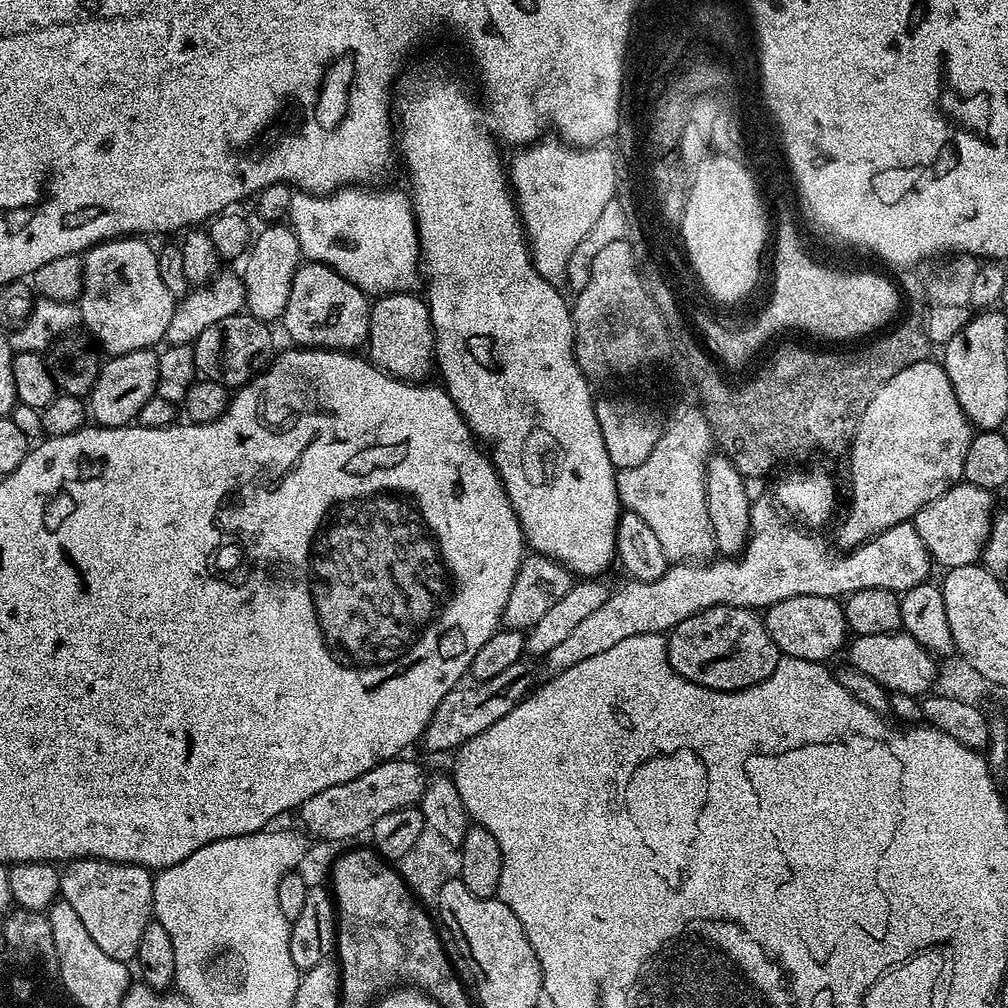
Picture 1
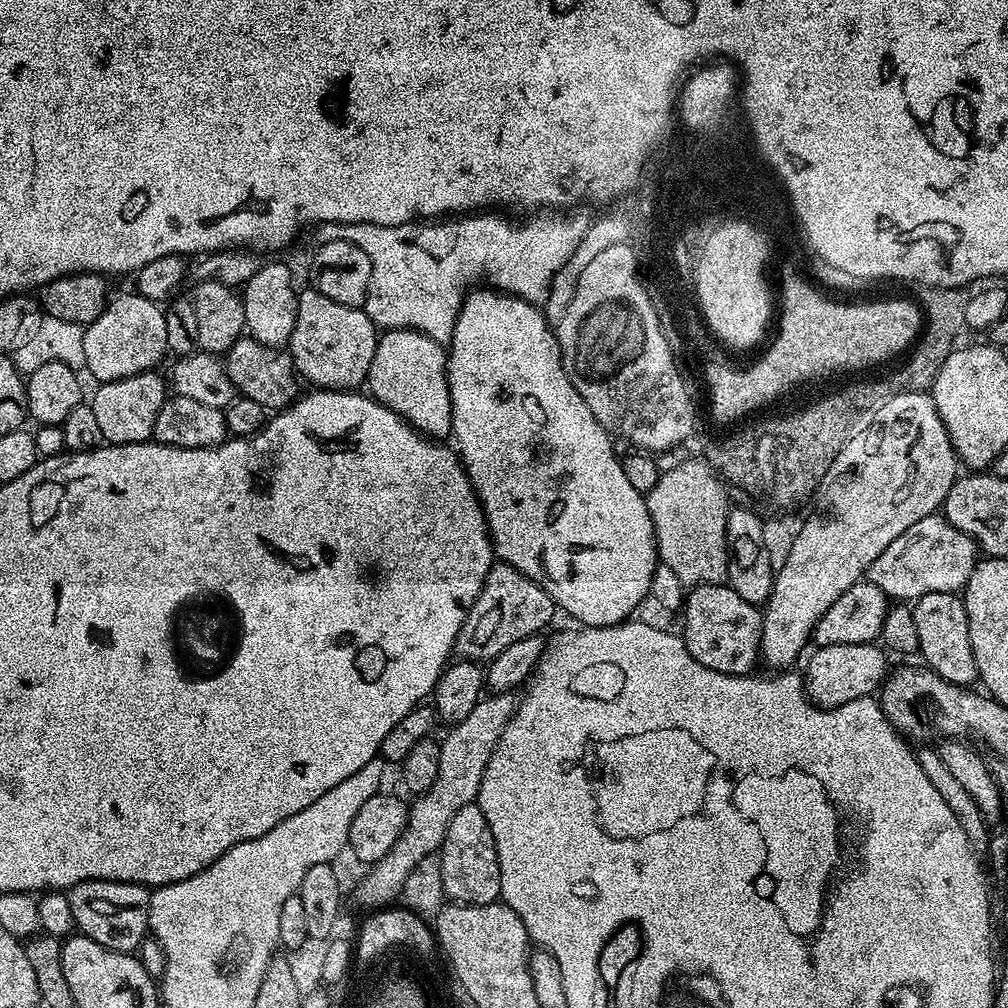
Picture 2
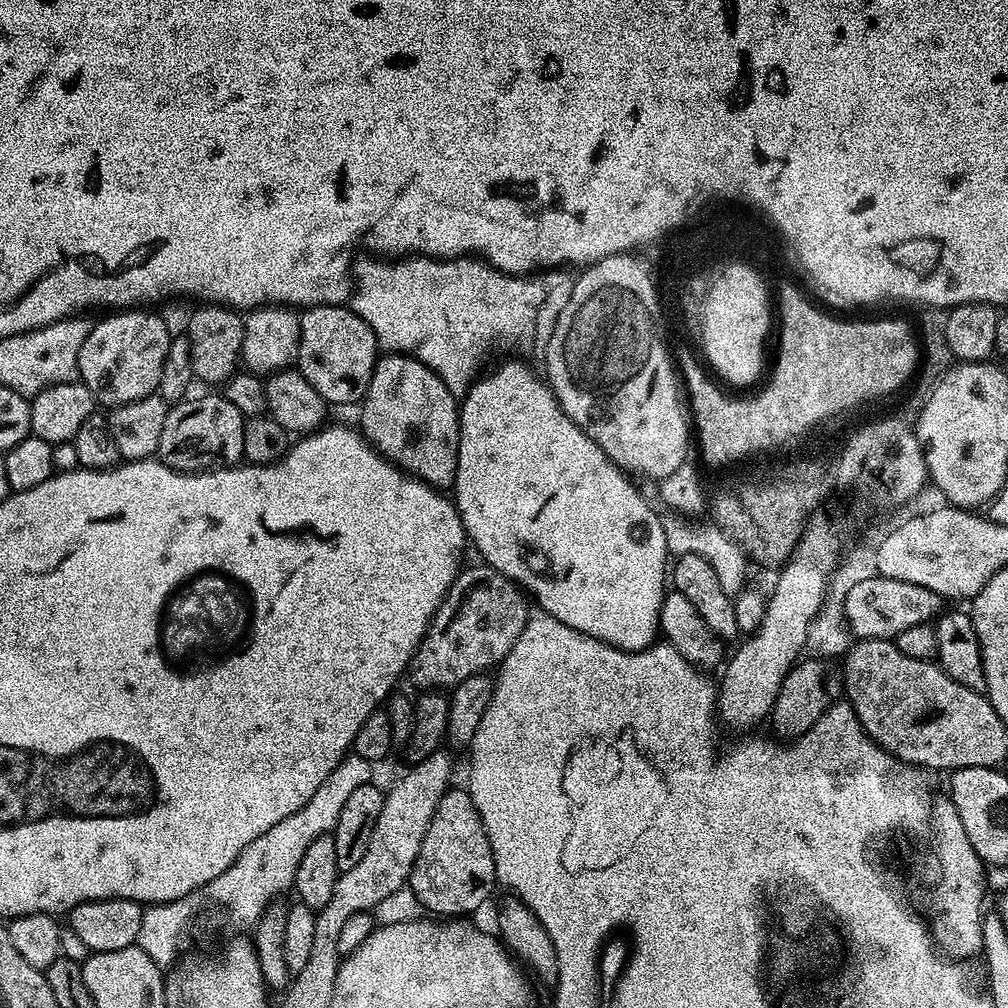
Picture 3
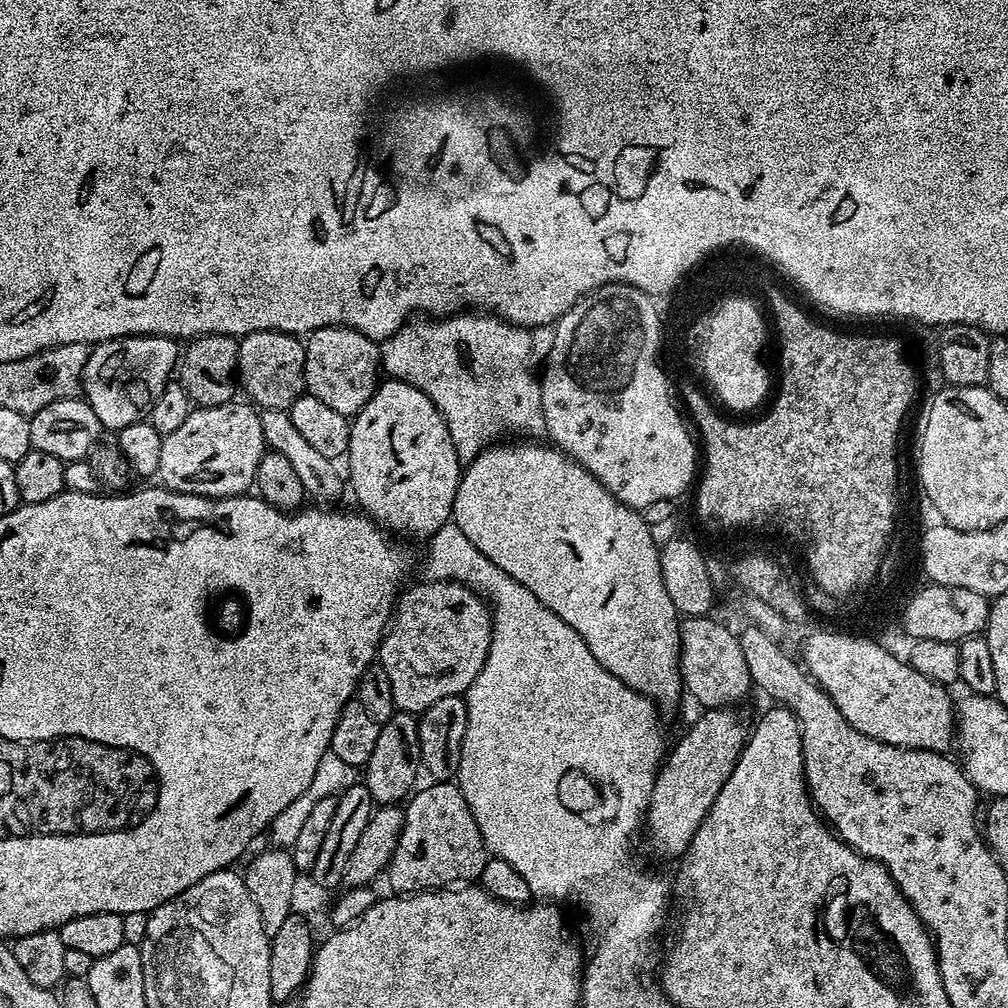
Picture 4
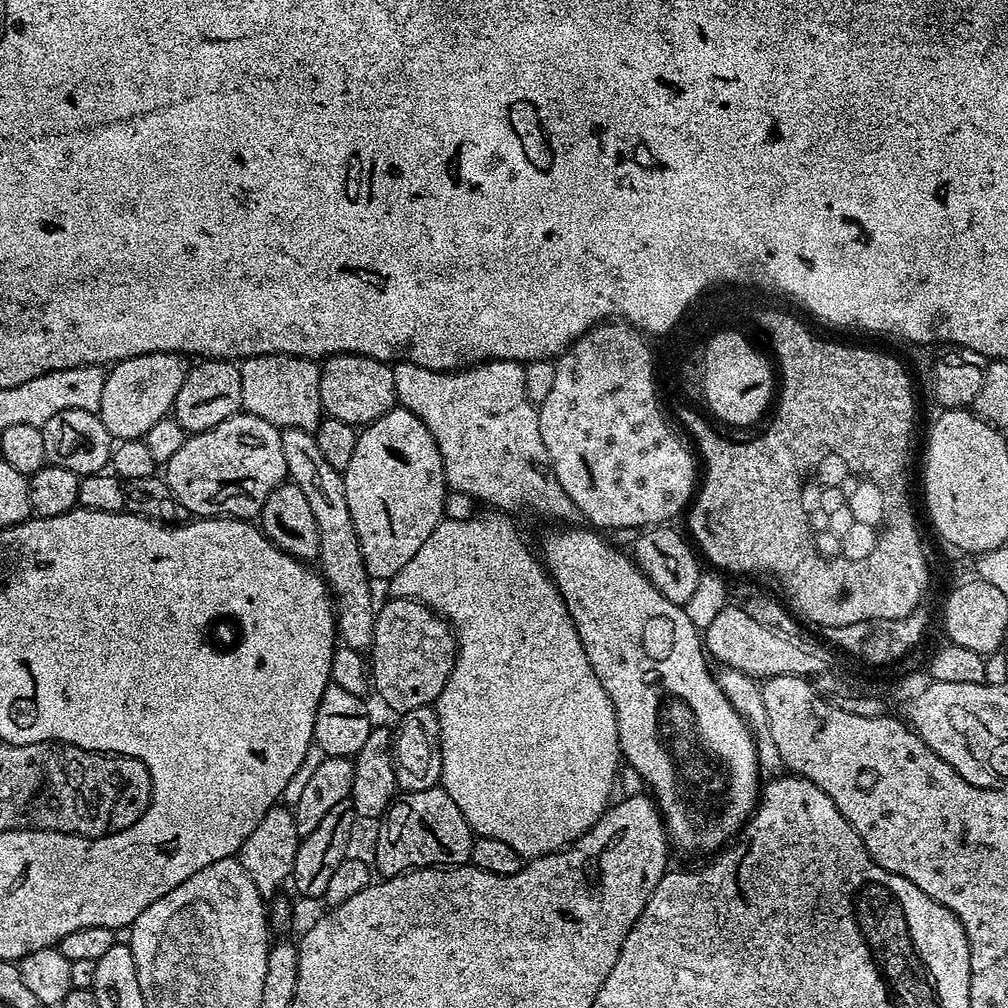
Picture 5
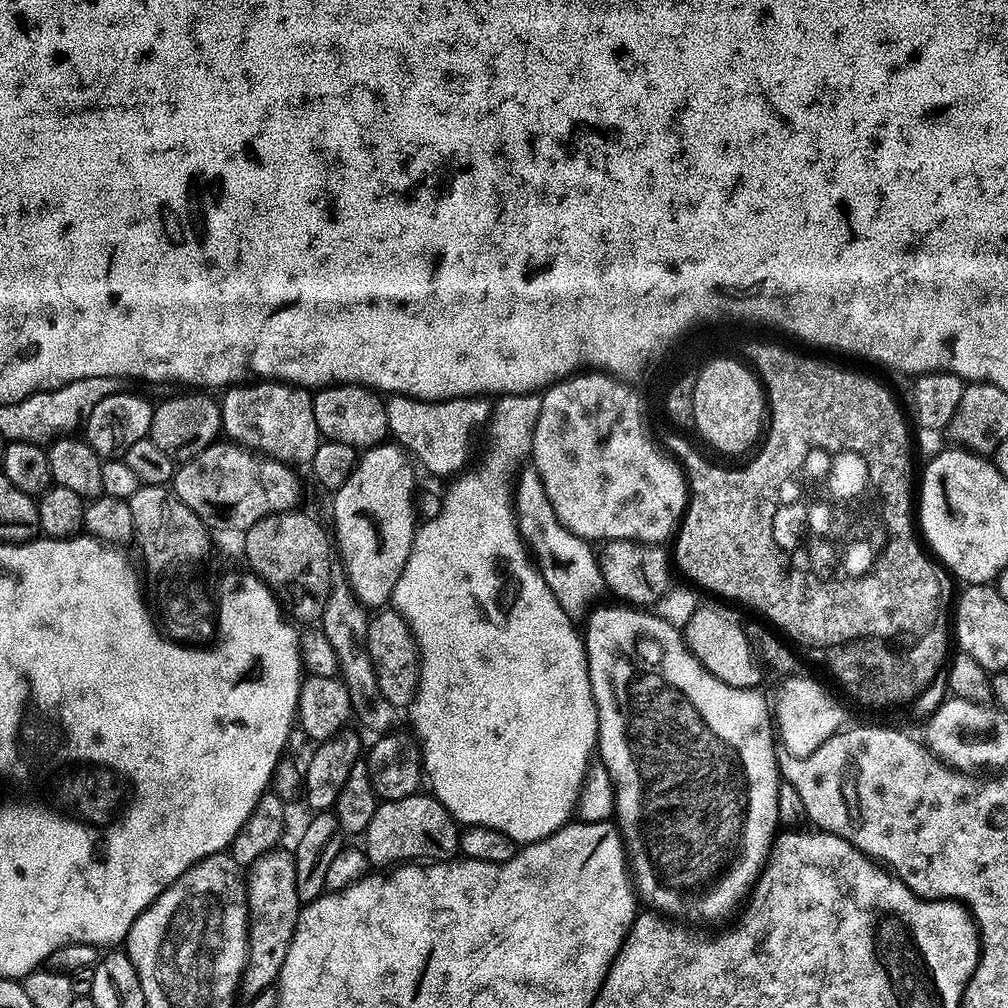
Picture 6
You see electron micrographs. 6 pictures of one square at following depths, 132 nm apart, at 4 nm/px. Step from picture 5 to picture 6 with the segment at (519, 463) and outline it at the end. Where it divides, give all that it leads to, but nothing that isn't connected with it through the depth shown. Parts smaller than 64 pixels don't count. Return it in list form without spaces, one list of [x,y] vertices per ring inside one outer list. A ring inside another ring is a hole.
[[[392,394],[386,400],[388,431],[395,443],[407,449],[415,459],[416,456],[420,459],[420,464],[426,471],[450,478],[457,473],[456,466],[464,458],[464,447],[468,444],[468,435],[476,420],[483,421],[489,415],[490,404],[486,401],[484,398],[461,398],[433,402]],[[529,474],[518,484],[518,527],[525,545],[530,546],[531,555],[544,575],[546,586],[554,590],[554,598],[565,606],[592,604],[600,595],[605,595],[604,579],[600,573],[600,562],[593,545],[571,532],[554,514],[546,490],[539,476]]]

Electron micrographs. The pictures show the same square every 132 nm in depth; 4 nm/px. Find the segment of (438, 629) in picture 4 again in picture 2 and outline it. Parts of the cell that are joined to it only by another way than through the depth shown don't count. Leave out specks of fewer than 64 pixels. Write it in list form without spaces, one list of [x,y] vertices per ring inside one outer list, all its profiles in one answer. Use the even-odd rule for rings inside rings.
[[[503,562],[493,563],[478,598],[470,606],[458,630],[455,655],[466,660],[491,662],[498,654],[502,654],[502,650],[521,638],[543,633],[543,628],[552,620],[552,612],[554,605],[550,594],[546,594],[538,582],[526,578],[526,574],[514,566]]]

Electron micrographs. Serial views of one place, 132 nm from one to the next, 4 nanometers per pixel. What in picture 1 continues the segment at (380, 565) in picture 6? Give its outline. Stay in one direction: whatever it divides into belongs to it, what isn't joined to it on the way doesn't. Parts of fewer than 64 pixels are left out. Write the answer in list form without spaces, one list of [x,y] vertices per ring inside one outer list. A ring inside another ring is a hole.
[[[389,292],[387,296],[379,297],[371,305],[368,314],[368,339],[366,341],[367,355],[376,367],[381,368],[389,376],[409,382],[424,382],[429,379],[428,371],[434,368],[434,353],[436,350],[436,335],[432,333],[432,319],[428,313],[427,303],[420,300],[412,292]]]

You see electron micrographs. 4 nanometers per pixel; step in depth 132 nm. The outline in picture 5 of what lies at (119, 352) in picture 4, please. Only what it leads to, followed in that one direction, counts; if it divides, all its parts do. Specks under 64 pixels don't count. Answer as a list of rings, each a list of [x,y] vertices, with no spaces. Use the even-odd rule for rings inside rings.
[[[178,352],[142,354],[111,365],[104,377],[98,415],[113,441],[141,439],[156,422],[167,417],[189,367],[189,361]]]

